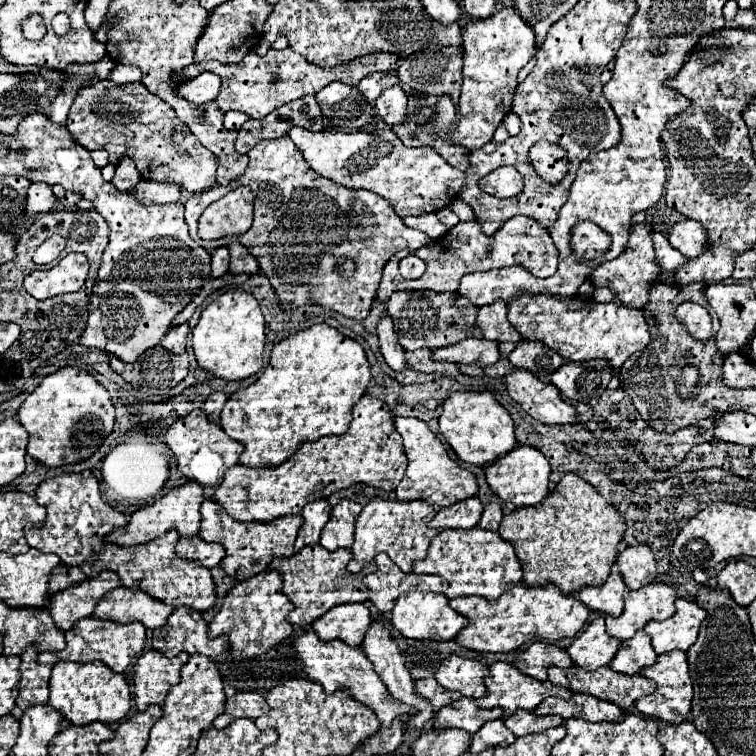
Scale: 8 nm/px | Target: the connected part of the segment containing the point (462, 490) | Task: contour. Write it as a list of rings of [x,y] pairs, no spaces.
[[[396,416],[394,418],[394,426],[396,426],[398,434],[404,438],[404,450],[406,450],[406,456],[408,456],[406,476],[396,488],[396,498],[398,500],[402,500],[402,502],[424,500],[430,506],[434,506],[436,510],[440,510],[442,506],[450,506],[454,502],[460,502],[460,500],[476,496],[476,492],[478,492],[476,478],[468,470],[460,468],[448,456],[444,444],[440,442],[438,436],[432,434],[432,430],[426,426],[426,422],[418,420],[418,418]]]

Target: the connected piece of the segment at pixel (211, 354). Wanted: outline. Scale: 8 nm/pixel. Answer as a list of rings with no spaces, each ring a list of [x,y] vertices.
[[[228,290],[208,304],[192,330],[192,348],[202,370],[222,380],[246,380],[262,368],[264,318],[256,298],[244,290]]]

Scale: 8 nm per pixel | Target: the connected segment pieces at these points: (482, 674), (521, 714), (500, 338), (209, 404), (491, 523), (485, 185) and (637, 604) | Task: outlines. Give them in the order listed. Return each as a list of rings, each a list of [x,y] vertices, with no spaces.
[[[448,656],[440,664],[434,678],[446,690],[458,690],[462,696],[482,698],[486,694],[486,686],[484,686],[486,674],[488,674],[488,666],[484,666],[478,660]]]
[[[518,710],[512,716],[504,718],[504,724],[516,734],[516,736],[526,736],[526,734],[536,734],[544,732],[548,728],[560,726],[564,720],[560,716],[538,716],[534,712]]]
[[[496,300],[490,306],[482,306],[478,310],[478,326],[484,332],[486,340],[496,340],[496,342],[522,342],[524,336],[516,332],[516,328],[508,322],[508,304],[504,300]]]
[[[214,392],[214,394],[208,396],[208,400],[204,402],[202,410],[204,410],[204,414],[206,414],[206,418],[210,422],[218,422],[220,420],[220,410],[222,410],[226,400],[228,400],[228,396],[224,392]]]
[[[492,502],[492,504],[488,504],[488,506],[484,506],[484,514],[482,514],[482,520],[480,520],[480,528],[484,528],[484,530],[498,530],[498,526],[500,526],[500,520],[502,520],[502,508],[500,508],[500,504],[496,504],[496,502]]]
[[[502,166],[480,180],[480,188],[496,198],[512,198],[524,188],[524,180],[516,168]]]
[[[646,584],[640,590],[624,592],[624,612],[622,616],[606,616],[606,632],[618,640],[630,640],[638,630],[642,630],[650,620],[666,620],[674,616],[676,590],[666,584]]]

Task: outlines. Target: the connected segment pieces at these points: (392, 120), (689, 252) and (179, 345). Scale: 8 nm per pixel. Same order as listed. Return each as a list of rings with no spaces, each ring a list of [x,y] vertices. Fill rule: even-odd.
[[[396,84],[378,96],[376,110],[388,126],[394,126],[406,120],[406,102],[408,100],[406,100],[404,90]]]
[[[694,220],[668,224],[666,232],[670,236],[672,248],[682,252],[686,258],[698,258],[708,248],[706,230],[702,230],[702,224],[698,224]]]
[[[186,324],[170,328],[170,332],[162,338],[162,348],[170,350],[174,354],[186,352],[186,334],[188,334],[188,326]]]

